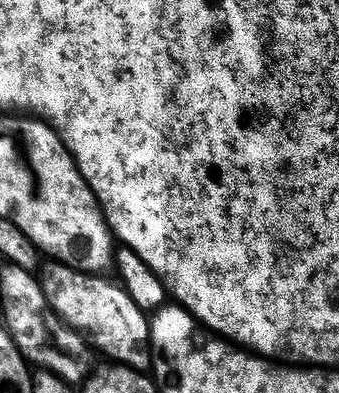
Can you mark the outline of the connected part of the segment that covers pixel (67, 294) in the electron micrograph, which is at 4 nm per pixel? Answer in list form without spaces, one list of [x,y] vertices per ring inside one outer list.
[[[58,261],[47,263],[40,268],[39,280],[52,314],[57,314],[71,330],[89,335],[95,346],[102,347],[113,358],[110,360],[134,371],[148,372],[154,360],[151,319],[141,312],[138,300],[120,282],[104,279],[107,278],[104,274],[88,274],[76,266]]]

